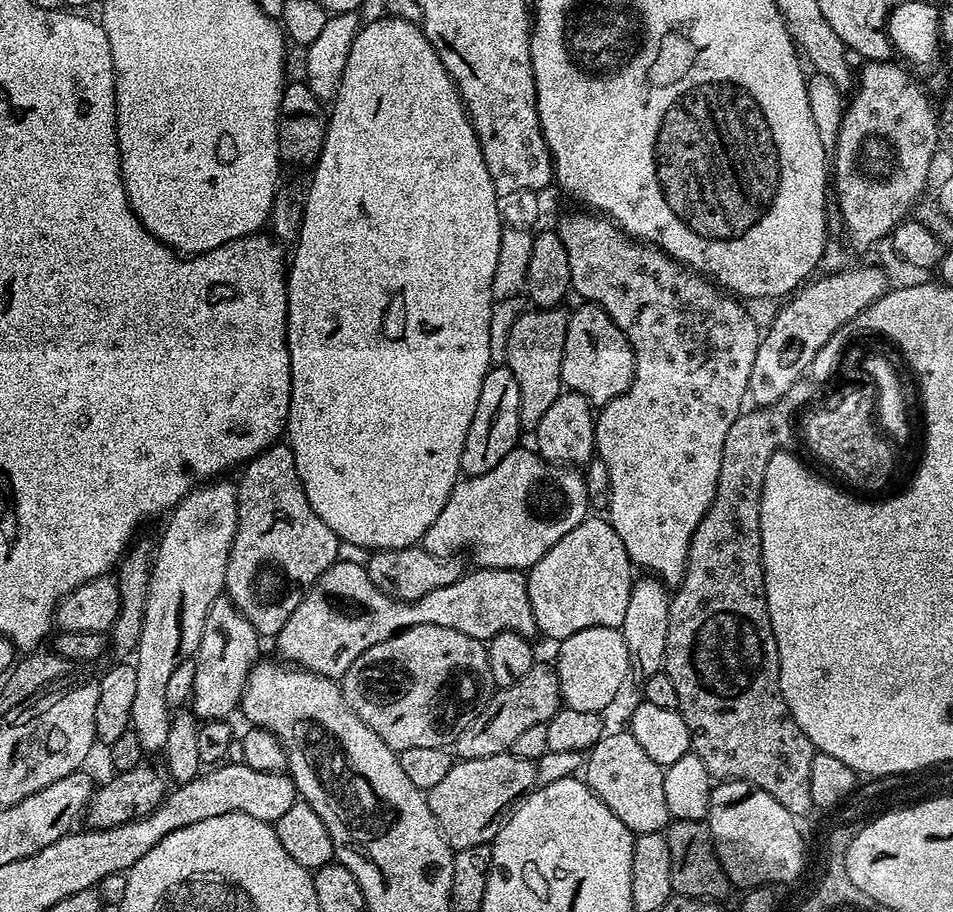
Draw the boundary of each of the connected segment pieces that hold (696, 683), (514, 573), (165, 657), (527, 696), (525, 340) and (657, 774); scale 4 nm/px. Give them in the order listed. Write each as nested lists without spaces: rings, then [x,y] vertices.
[[[760,406],[757,412],[741,411],[740,417],[730,426],[726,433],[726,442],[722,446],[722,470],[718,474],[716,493],[712,504],[706,510],[702,522],[698,522],[698,530],[694,530],[692,541],[688,547],[688,561],[684,567],[684,577],[675,585],[670,596],[668,613],[670,614],[670,626],[666,638],[666,654],[664,655],[663,671],[668,673],[670,682],[674,682],[674,691],[678,693],[678,710],[686,722],[686,726],[692,735],[691,751],[695,752],[702,762],[706,762],[706,770],[717,781],[744,780],[758,790],[770,794],[771,798],[780,802],[794,817],[803,818],[808,811],[813,811],[814,805],[810,798],[810,762],[816,756],[810,738],[794,722],[786,702],[782,698],[780,689],[780,659],[778,658],[778,646],[774,638],[774,630],[770,626],[770,614],[766,602],[766,590],[764,589],[764,563],[762,562],[762,538],[760,537],[760,503],[762,502],[762,490],[766,478],[766,462],[781,447],[780,444],[780,420],[767,407]]]
[[[341,558],[331,564],[305,592],[294,614],[286,618],[286,626],[282,626],[282,630],[275,636],[274,644],[289,665],[299,666],[305,672],[316,672],[320,676],[343,678],[346,670],[350,670],[350,662],[354,662],[358,654],[366,654],[370,646],[378,646],[378,642],[386,642],[386,638],[394,633],[413,628],[416,624],[446,626],[450,630],[458,630],[458,634],[466,634],[481,642],[491,640],[499,632],[516,632],[520,636],[535,637],[538,629],[534,610],[530,606],[527,575],[515,568],[477,567],[475,571],[465,571],[457,580],[450,582],[450,586],[430,590],[413,604],[408,604],[404,600],[395,600],[382,594],[382,590],[374,586],[363,563],[355,564],[352,560]]]
[[[216,478],[211,482],[201,483],[180,497],[180,503],[171,509],[167,517],[168,525],[160,536],[160,545],[150,560],[148,573],[148,593],[144,607],[142,634],[136,643],[134,663],[138,674],[138,683],[134,697],[131,731],[138,734],[138,742],[142,742],[145,754],[163,753],[167,734],[170,732],[173,713],[166,702],[166,681],[174,674],[178,662],[195,657],[198,646],[202,642],[202,626],[206,626],[206,614],[210,614],[210,606],[214,598],[224,592],[224,579],[230,546],[234,542],[234,530],[238,522],[236,509],[236,484],[228,478]]]
[[[533,663],[526,675],[518,678],[514,686],[496,688],[488,697],[485,704],[480,707],[480,713],[458,734],[454,751],[460,760],[473,760],[474,758],[490,758],[499,752],[507,752],[515,740],[520,740],[531,728],[539,729],[548,723],[553,714],[562,707],[559,688],[559,678],[555,667]]]
[[[563,307],[525,310],[510,326],[510,338],[506,342],[506,367],[512,371],[520,391],[520,426],[524,430],[535,430],[542,422],[542,414],[554,406],[560,397],[560,363],[566,346],[568,312]]]
[[[609,731],[586,753],[582,779],[588,788],[634,834],[664,832],[670,823],[664,789],[664,768],[648,757],[631,732]]]

